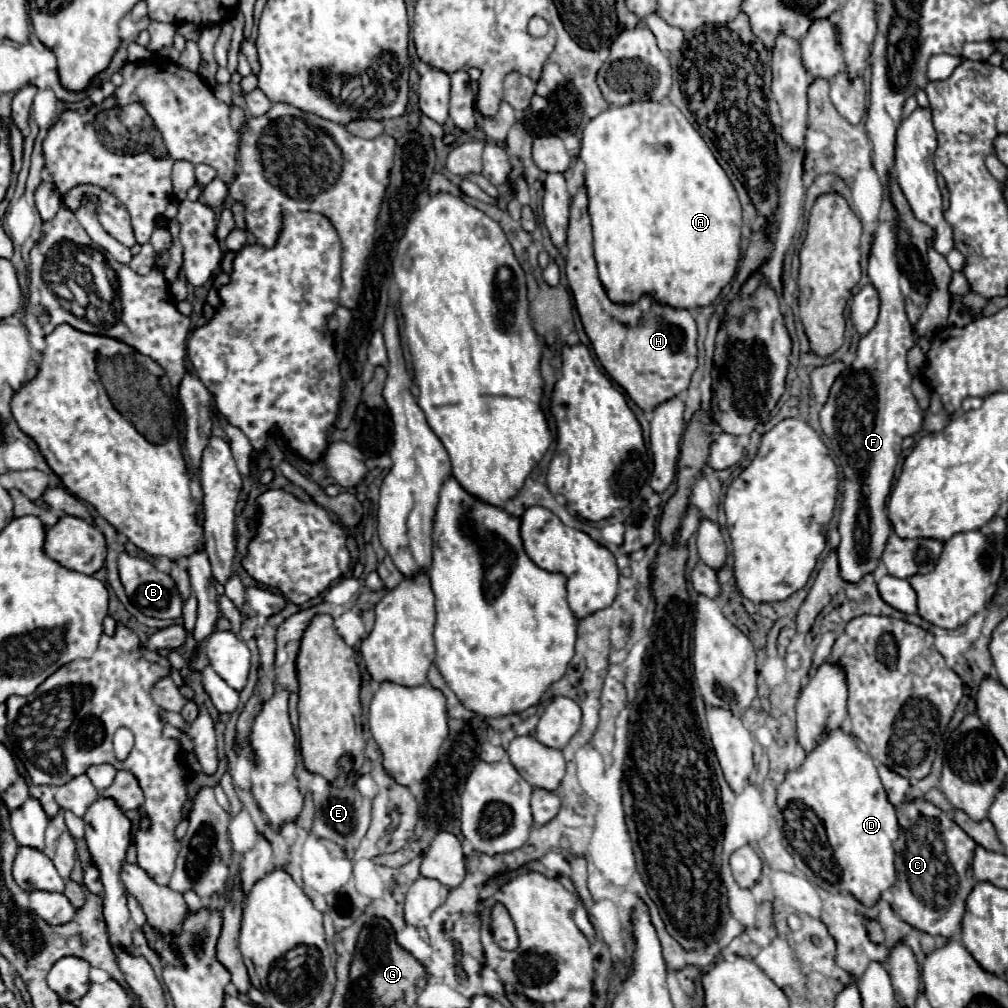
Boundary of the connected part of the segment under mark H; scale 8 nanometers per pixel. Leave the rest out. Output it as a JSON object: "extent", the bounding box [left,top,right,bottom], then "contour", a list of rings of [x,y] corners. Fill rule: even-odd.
{"extent":[567,188,697,414],"contour":[[[581,188],[573,196],[569,234],[567,234],[567,280],[575,298],[575,308],[589,336],[593,350],[607,374],[629,394],[629,398],[647,414],[663,400],[671,400],[689,388],[691,374],[697,368],[697,326],[687,310],[657,304],[643,296],[637,304],[613,304],[597,276],[593,258],[591,220],[587,214],[587,196]]]}

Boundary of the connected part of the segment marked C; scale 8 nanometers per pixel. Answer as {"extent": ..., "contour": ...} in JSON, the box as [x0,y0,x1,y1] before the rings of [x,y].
{"extent":[893,802,977,938],"contour":[[[905,802],[901,836],[895,842],[897,882],[893,884],[893,910],[911,926],[951,938],[959,934],[967,892],[975,886],[971,862],[977,844],[937,806],[929,802]]]}

